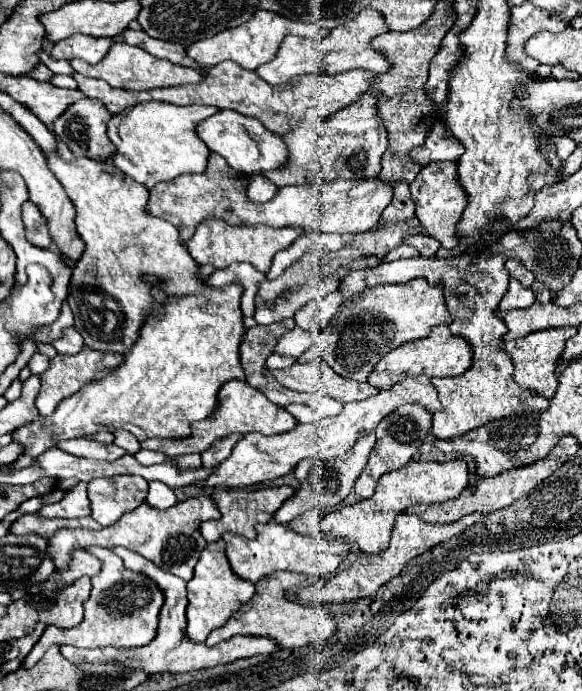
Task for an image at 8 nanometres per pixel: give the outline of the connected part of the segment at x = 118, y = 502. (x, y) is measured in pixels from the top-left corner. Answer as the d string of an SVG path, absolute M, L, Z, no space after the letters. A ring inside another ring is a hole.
M139 476L95 478L87 484L91 516L101 526L111 526L125 512L135 510L147 496L147 480Z

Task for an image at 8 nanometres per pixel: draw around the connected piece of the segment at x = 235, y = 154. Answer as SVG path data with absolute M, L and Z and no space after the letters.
M219 110L197 126L197 136L207 144L209 150L221 154L233 170L241 174L261 174L283 166L287 160L287 146L283 144L283 138L271 134L269 130L265 130L265 126L261 130L261 126L263 124L255 118L243 116L233 110Z

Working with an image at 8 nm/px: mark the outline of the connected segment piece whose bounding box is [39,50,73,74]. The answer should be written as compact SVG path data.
M41 50L39 52L39 58L55 74L73 74L73 68L69 66L67 60L55 60L55 58L51 58L51 54L47 50Z

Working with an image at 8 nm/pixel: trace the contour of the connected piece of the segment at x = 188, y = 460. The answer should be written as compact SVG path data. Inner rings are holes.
M199 454L179 456L179 458L177 458L177 466L179 466L181 472L183 472L183 470L197 470L197 468L201 468L201 458L199 458Z

